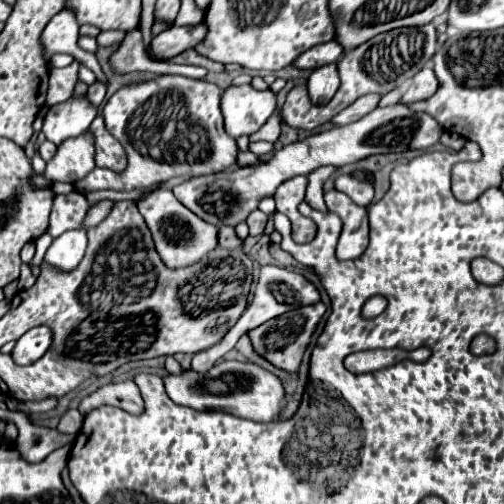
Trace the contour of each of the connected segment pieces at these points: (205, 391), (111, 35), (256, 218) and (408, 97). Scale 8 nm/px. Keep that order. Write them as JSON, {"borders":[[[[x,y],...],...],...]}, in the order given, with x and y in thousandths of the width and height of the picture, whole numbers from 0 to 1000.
{"borders":[[[[442,716],[423,724],[407,740],[363,736],[355,744],[331,744],[323,748],[323,756],[331,784],[351,804],[379,808],[391,815],[442,815],[514,839],[550,831],[558,819],[558,792],[565,788],[565,772],[542,740],[502,720],[478,720],[478,716]]],[[[200,62],[192,73],[196,89],[220,89],[220,85],[240,85],[240,77],[248,73],[248,65],[240,62]]],[[[506,415],[494,431],[490,431],[490,446],[494,446],[494,462],[498,466],[518,466],[526,458],[526,446],[530,446],[530,427],[514,415]]],[[[843,133],[815,157],[815,169],[812,169],[812,177],[796,200],[800,204],[823,204],[835,196],[851,196],[863,181],[867,181],[867,153],[851,133]]]]}

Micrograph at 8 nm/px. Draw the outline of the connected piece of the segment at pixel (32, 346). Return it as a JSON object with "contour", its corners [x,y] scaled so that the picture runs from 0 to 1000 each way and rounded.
{"contour":[[[93,649],[58,653],[42,673],[34,673],[22,708],[34,724],[69,720],[101,685],[101,657]]]}

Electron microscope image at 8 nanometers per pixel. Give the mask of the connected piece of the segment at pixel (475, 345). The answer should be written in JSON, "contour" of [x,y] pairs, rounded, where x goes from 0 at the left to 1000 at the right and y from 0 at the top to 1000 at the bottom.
{"contour":[[[946,665],[935,681],[935,700],[938,704],[970,704],[970,700],[982,700],[982,696],[986,696],[982,673],[970,669],[970,665]]]}

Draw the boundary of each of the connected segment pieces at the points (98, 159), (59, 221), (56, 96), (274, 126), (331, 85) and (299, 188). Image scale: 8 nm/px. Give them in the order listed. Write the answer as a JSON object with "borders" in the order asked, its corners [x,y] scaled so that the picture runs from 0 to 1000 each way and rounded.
{"borders":[[[[200,228],[188,232],[181,244],[181,264],[188,268],[188,323],[208,335],[248,335],[252,331],[252,308],[240,292],[240,284],[208,256]]],[[[141,383],[137,387],[109,387],[93,462],[101,470],[117,470],[121,462],[129,462],[137,454],[165,450],[177,411],[181,411],[181,403],[173,399],[169,387],[161,387],[161,391],[153,391],[153,383],[149,387],[141,387]]],[[[153,121],[129,137],[105,137],[105,145],[97,153],[97,185],[93,185],[97,212],[141,192],[149,161],[153,161],[153,137],[157,137]]],[[[546,216],[546,224],[534,232],[534,240],[514,260],[506,260],[494,272],[494,280],[538,280],[538,284],[546,284],[554,276],[554,268],[558,268],[558,240],[554,240],[554,220]]],[[[653,125],[653,133],[629,133],[613,161],[609,161],[609,173],[613,173],[613,192],[621,204],[649,204],[661,185],[673,177],[673,149],[669,149],[669,125]]],[[[581,351],[558,363],[546,379],[546,403],[550,419],[565,423],[573,438],[593,438],[597,423],[589,419],[589,407],[605,391],[605,371],[609,371],[609,351]]]]}

